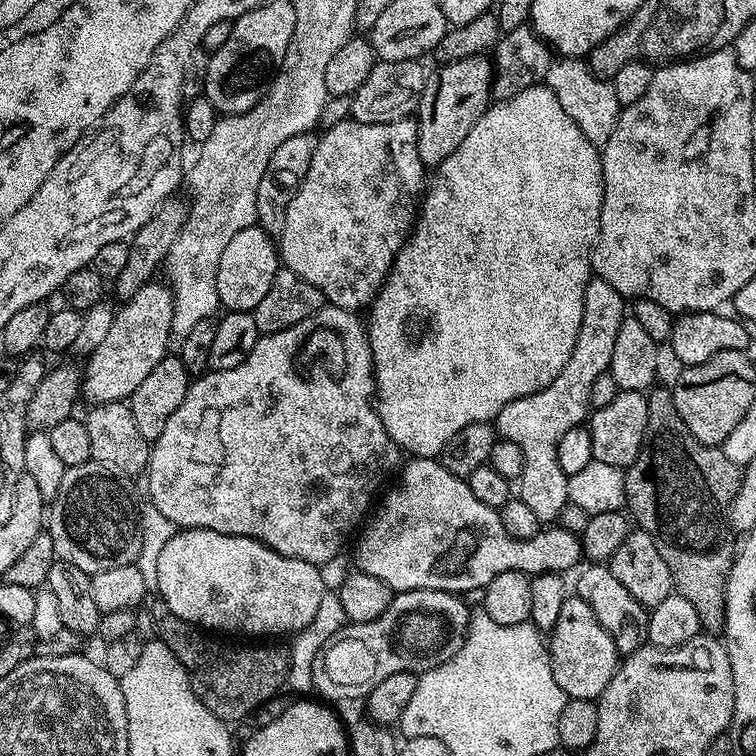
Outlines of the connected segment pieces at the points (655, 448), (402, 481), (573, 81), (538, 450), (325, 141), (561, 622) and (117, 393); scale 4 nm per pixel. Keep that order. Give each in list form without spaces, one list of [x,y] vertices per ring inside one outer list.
[[[653,387],[647,393],[646,434],[638,450],[638,458],[634,458],[624,474],[626,508],[631,519],[640,523],[637,524],[639,531],[654,538],[658,554],[662,554],[666,566],[670,566],[673,589],[679,596],[690,601],[694,610],[698,610],[701,629],[705,633],[716,634],[724,626],[724,595],[734,559],[734,544],[732,548],[731,540],[733,537],[730,535],[726,513],[728,503],[735,498],[740,485],[742,468],[726,458],[723,447],[698,442],[698,438],[694,438],[694,434],[690,434],[680,422],[671,387],[660,387]]]
[[[417,456],[409,461],[409,464],[407,461],[399,469],[395,477],[396,485],[383,493],[385,496],[384,501],[383,496],[379,501],[380,509],[378,504],[359,533],[361,536],[356,544],[355,564],[359,571],[374,574],[374,578],[382,578],[382,582],[386,582],[386,586],[396,592],[442,590],[469,594],[468,592],[474,591],[475,588],[476,591],[482,590],[506,570],[525,572],[529,578],[547,572],[568,574],[568,571],[582,560],[584,547],[580,544],[577,533],[559,526],[548,526],[534,534],[534,538],[514,538],[506,530],[499,511],[486,506],[486,502],[477,498],[470,491],[465,477],[450,474],[450,470],[446,470],[446,466],[442,466],[439,459],[430,456]]]
[[[553,59],[546,87],[552,91],[554,98],[558,98],[562,110],[566,110],[570,118],[574,118],[578,130],[582,130],[582,134],[586,134],[586,138],[590,138],[592,144],[603,146],[610,134],[614,134],[622,111],[618,97],[614,95],[614,86],[611,80],[603,80],[601,76],[596,76],[583,59]]]
[[[599,278],[589,280],[586,294],[582,298],[582,326],[578,326],[578,342],[574,342],[574,354],[570,354],[570,362],[566,362],[566,366],[562,366],[562,374],[558,374],[558,378],[554,378],[554,382],[550,382],[550,386],[502,406],[502,410],[496,415],[494,427],[499,439],[517,443],[526,458],[526,466],[522,466],[522,474],[518,481],[518,499],[526,502],[526,506],[530,506],[530,510],[534,510],[534,514],[538,514],[538,518],[542,522],[559,521],[562,510],[570,503],[568,499],[569,477],[562,470],[562,466],[558,466],[558,442],[562,442],[562,438],[567,432],[581,427],[589,419],[590,386],[594,386],[598,374],[611,369],[614,342],[618,338],[618,326],[622,326],[626,315],[624,304],[626,304],[625,297],[620,296],[618,290],[614,290],[614,286],[610,286],[610,282]]]
[[[349,118],[338,122],[323,134],[324,137],[321,135],[317,139],[316,149],[310,162],[310,170],[306,170],[306,178],[300,184],[298,194],[294,194],[294,198],[290,202],[290,210],[286,210],[286,226],[278,238],[278,255],[283,267],[298,274],[298,278],[310,282],[310,286],[318,286],[318,290],[331,307],[344,308],[348,312],[359,313],[361,310],[367,309],[375,300],[376,293],[384,285],[384,279],[392,268],[392,263],[396,261],[396,255],[400,253],[400,247],[404,245],[404,241],[408,239],[416,223],[418,209],[422,203],[422,193],[426,188],[426,165],[420,161],[416,145],[416,121],[412,118],[398,122],[382,122],[381,124],[367,124]]]
[[[575,594],[569,595],[568,600],[562,602],[558,622],[550,633],[550,655],[554,682],[562,686],[565,697],[570,700],[599,701],[606,686],[610,686],[610,678],[614,678],[618,667],[614,638],[602,630],[602,622],[598,622],[598,617],[594,610],[590,610],[588,603]]]
[[[164,282],[156,283],[142,285],[130,299],[116,308],[116,317],[114,322],[110,322],[110,330],[105,340],[87,355],[88,365],[83,365],[82,368],[82,396],[85,401],[92,400],[88,402],[93,405],[109,404],[115,400],[127,401],[134,394],[134,390],[138,390],[138,385],[150,375],[150,370],[154,370],[154,366],[158,366],[158,362],[162,362],[162,358],[169,355],[168,344],[170,345],[172,340],[175,302],[171,287]]]

